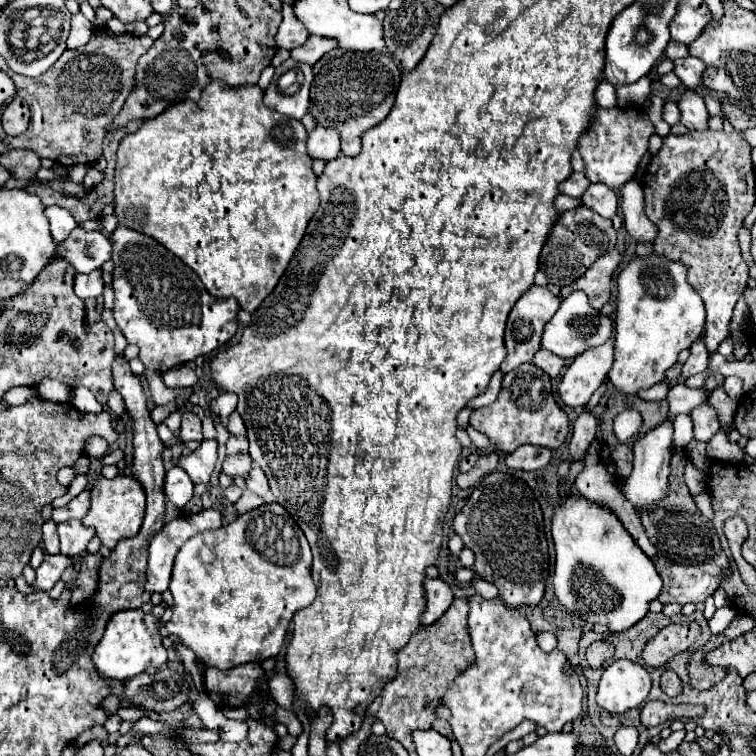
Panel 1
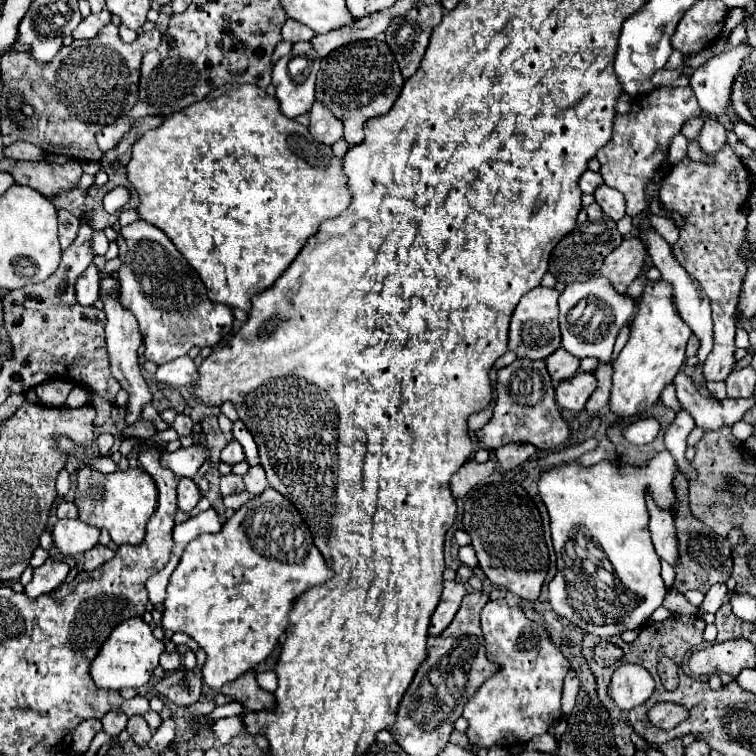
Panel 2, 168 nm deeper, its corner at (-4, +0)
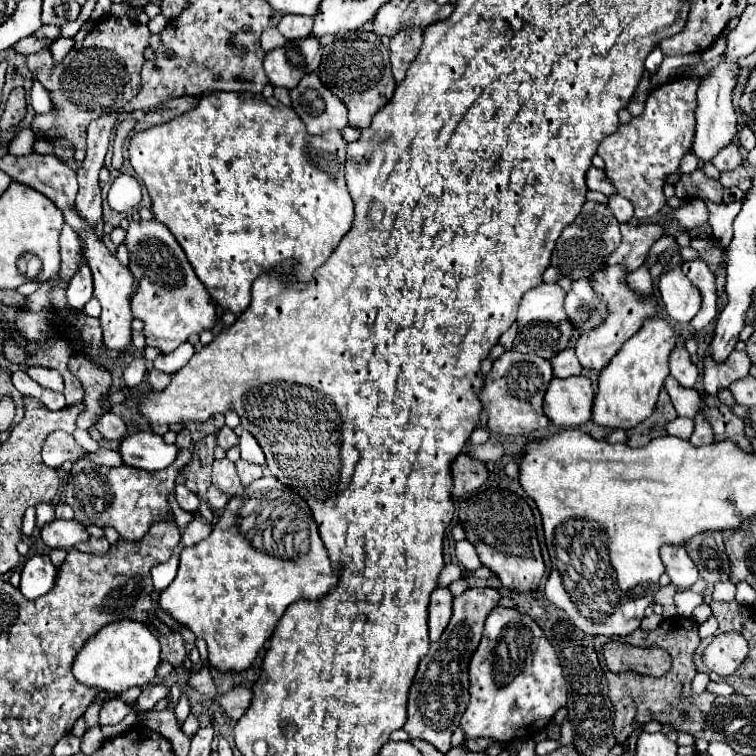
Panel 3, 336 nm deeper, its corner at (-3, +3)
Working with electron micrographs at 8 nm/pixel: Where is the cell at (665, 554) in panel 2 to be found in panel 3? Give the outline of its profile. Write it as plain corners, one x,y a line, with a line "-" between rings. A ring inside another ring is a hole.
662,545
660,557
666,573
672,579
672,585
676,585
678,591
684,591
698,581
698,569
692,565
684,545

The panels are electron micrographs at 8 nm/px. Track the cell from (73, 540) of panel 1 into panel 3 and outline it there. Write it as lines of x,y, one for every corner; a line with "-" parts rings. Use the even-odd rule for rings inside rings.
56,519
48,525
42,527
40,531
42,541
50,547
50,549
74,549
78,543
88,541
90,535
86,531
86,527
82,523
78,523
76,519

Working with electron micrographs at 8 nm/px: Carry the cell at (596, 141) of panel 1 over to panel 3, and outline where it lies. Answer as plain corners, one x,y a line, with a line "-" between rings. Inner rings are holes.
680,77
666,85
660,85
648,95
644,111
638,117
632,117
630,123
620,125
598,147
598,155
606,163
604,171
610,183
616,187
616,193
626,197
634,205
636,219
648,219
660,207
664,207
664,177
668,173
676,173
682,155
692,147
698,81
700,79

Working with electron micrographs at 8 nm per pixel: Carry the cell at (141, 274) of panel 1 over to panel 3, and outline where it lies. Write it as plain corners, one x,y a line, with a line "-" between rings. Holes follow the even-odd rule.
156,219
130,221
124,245
130,253
128,267
136,279
134,317
144,321
144,337
150,347
166,355
188,341
192,333
210,331
216,325
216,305
166,225

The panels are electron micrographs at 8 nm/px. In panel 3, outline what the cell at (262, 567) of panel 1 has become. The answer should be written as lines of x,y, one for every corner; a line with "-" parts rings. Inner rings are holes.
262,477
230,499
222,517
204,541
186,547
180,553
178,575
160,593
160,607
174,621
208,643
208,663
224,675
228,671
244,671
252,665
290,603
298,599
320,599
334,585
336,575
332,571
332,561
318,535
316,523
310,517
308,505
276,477

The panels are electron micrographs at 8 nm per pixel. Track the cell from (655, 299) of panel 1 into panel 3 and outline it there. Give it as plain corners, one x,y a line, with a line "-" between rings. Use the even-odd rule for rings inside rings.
652,315
640,331
626,341
618,357
598,375
598,395
592,407
592,419
610,429
630,429
652,415
658,393
668,377
668,357
676,347
676,331
662,315

